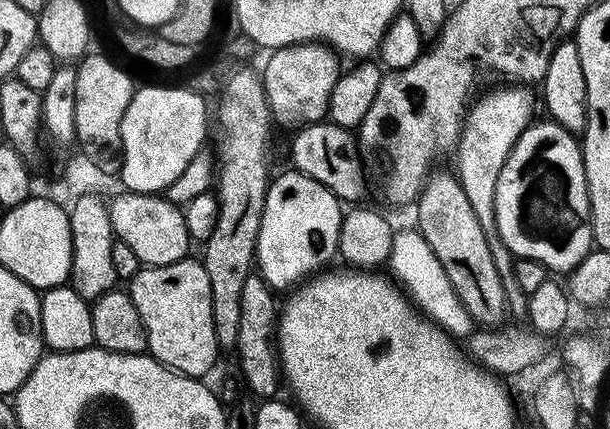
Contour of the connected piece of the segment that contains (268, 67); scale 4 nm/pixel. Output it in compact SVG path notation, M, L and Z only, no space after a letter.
M291 44L273 48L267 53L268 61L262 69L265 98L272 119L277 125L299 130L319 124L328 115L330 98L342 71L341 57L327 44Z

